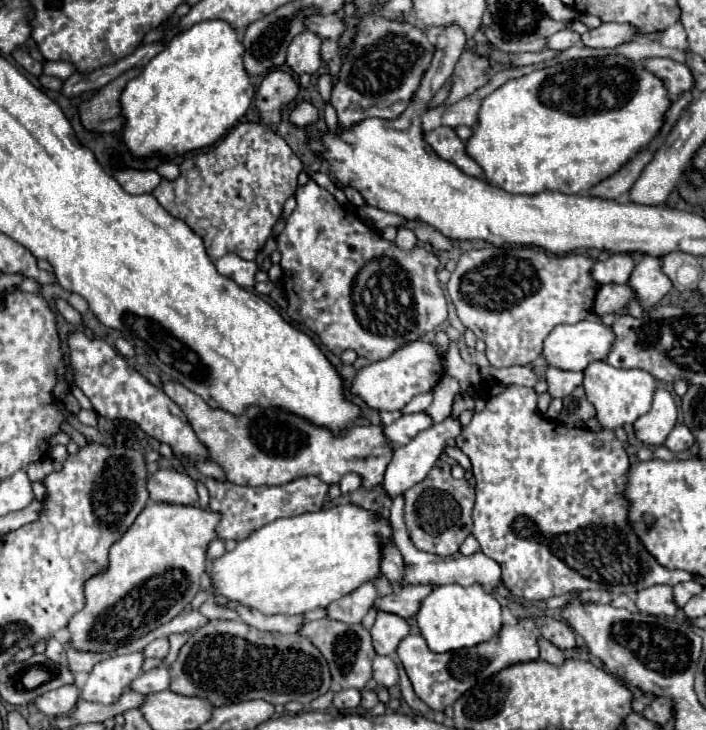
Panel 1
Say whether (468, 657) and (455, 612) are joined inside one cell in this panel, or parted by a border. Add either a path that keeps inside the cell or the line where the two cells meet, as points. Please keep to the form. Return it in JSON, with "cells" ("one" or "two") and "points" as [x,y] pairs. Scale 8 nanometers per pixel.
{"cells":"two","points":[[417,631],[423,635],[423,638],[427,641],[427,646],[433,652],[445,653],[478,646],[483,642],[490,642],[501,633],[504,625]]}

